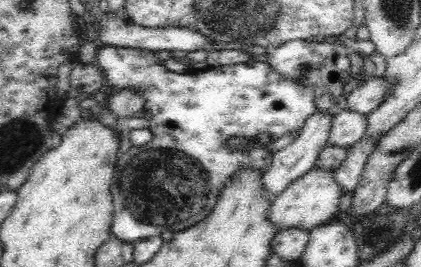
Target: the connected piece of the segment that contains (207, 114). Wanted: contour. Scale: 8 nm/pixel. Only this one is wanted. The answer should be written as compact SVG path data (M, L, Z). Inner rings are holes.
M103 46L95 57L97 66L103 71L105 85L113 87L113 91L136 90L145 99L144 110L151 111L152 113L148 128L153 132L154 138L141 147L133 146L125 154L120 153L110 187L114 201L114 215L110 227L110 235L115 236L115 238L125 242L125 244L132 244L139 240L160 236L164 231L171 231L172 233L183 231L187 227L195 225L195 223L200 222L201 219L207 217L213 211L213 207L218 202L221 189L225 187L227 181L231 181L232 175L236 174L238 170L243 170L246 166L251 170L259 170L261 172L267 172L269 170L272 163L271 152L267 152L265 148L261 148L261 144L258 141L250 148L233 151L223 144L229 137L241 135L245 138L255 138L256 140L257 136L261 135L261 133L267 133L267 135L271 136L271 139L276 140L283 136L294 134L295 132L299 133L300 129L304 126L305 120L316 112L314 93L310 89L310 86L305 86L302 83L295 82L293 79L283 78L281 74L274 73L268 62L253 61L249 64L240 63L237 65L224 65L223 67L207 67L202 70L186 69L181 71L181 73L177 73L177 71L169 71L169 67L161 66L161 63L157 62L157 60L157 55L151 54L149 50L134 50L126 47Z

